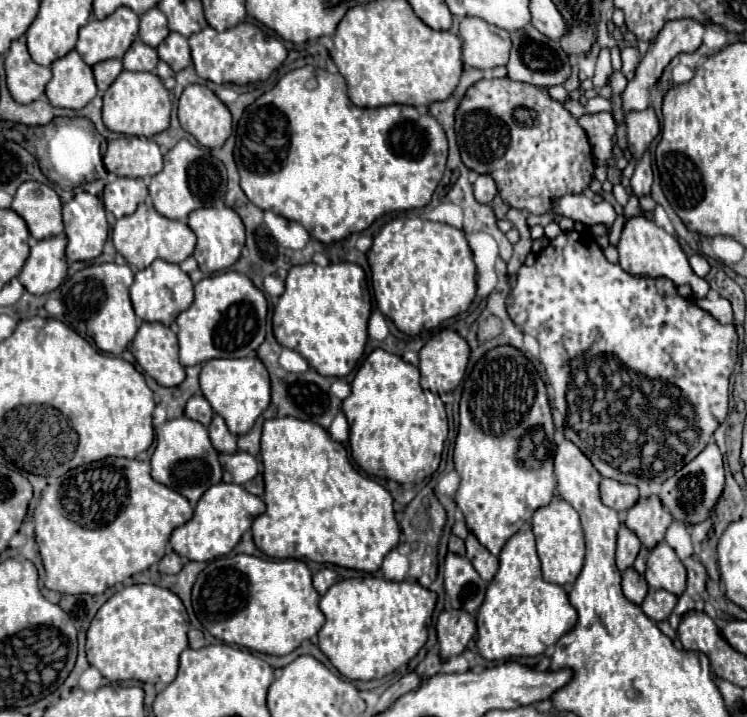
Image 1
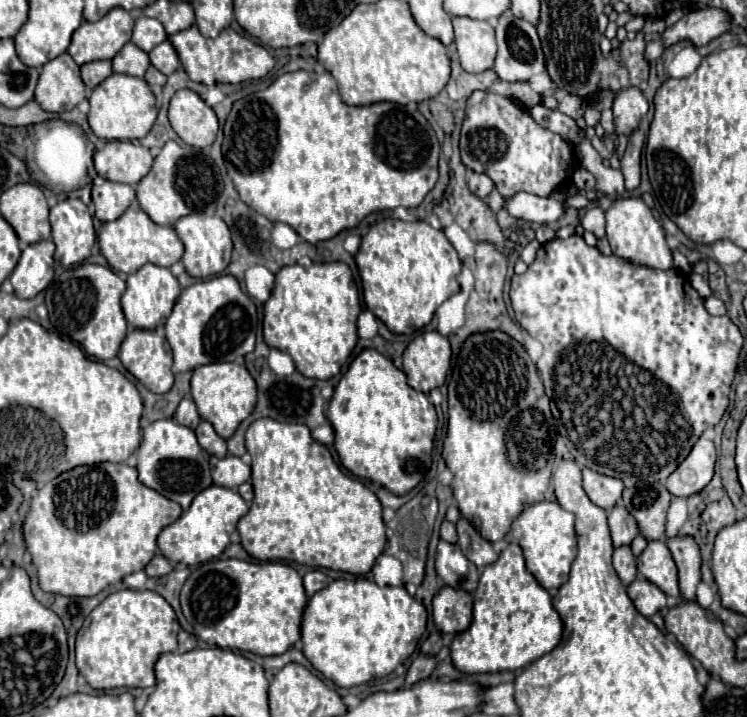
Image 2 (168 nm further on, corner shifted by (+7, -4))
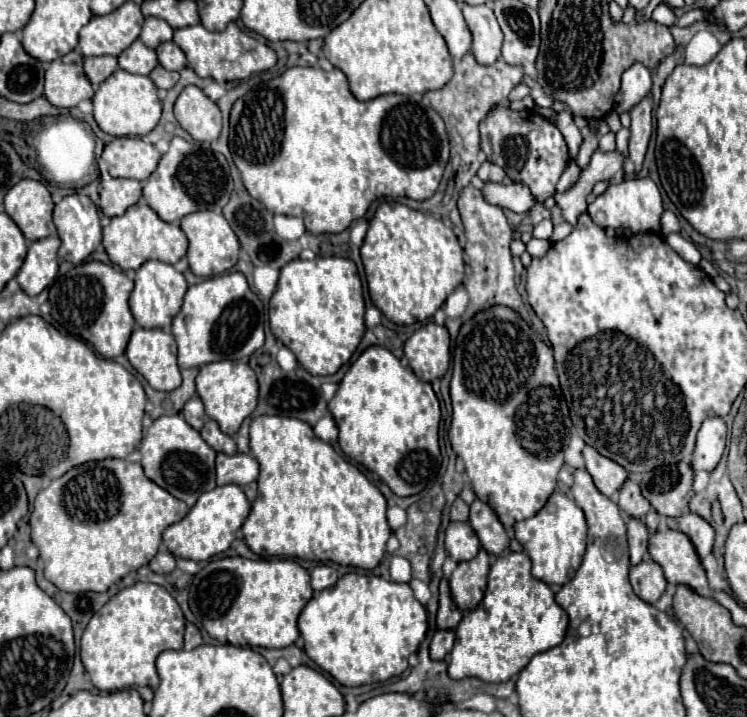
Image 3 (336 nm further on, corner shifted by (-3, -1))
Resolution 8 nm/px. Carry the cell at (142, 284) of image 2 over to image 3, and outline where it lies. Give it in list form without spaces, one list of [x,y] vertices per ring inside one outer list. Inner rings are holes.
[[[146,261],[134,277],[134,291],[130,295],[130,309],[138,325],[142,327],[170,327],[174,315],[182,307],[182,299],[188,285],[182,273],[178,273],[172,265],[162,261]]]

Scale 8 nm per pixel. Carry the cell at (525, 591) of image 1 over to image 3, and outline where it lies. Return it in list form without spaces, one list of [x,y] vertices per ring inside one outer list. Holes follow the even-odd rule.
[[[524,551],[498,557],[490,567],[488,589],[482,603],[474,611],[464,613],[456,627],[448,675],[452,679],[478,677],[488,683],[508,681],[520,673],[536,653],[560,645],[566,627],[568,615],[556,603],[552,589],[544,581],[532,577],[530,557]]]

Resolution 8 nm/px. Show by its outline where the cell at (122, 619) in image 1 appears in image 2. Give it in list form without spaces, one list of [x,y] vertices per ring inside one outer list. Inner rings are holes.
[[[120,590],[100,602],[76,636],[76,666],[96,690],[150,688],[156,684],[154,664],[164,652],[176,650],[180,624],[172,606],[152,590]]]

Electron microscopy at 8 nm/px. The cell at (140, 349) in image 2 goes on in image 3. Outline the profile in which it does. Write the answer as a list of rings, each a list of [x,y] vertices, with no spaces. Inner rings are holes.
[[[138,327],[134,329],[128,347],[126,347],[126,357],[130,365],[156,389],[156,391],[174,391],[182,383],[182,375],[176,363],[176,343],[172,333],[164,333],[162,329],[144,329]]]

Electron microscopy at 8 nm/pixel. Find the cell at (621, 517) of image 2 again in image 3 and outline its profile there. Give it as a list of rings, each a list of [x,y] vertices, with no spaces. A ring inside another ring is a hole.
[[[630,479],[624,483],[624,487],[620,489],[620,497],[618,497],[618,507],[632,519],[644,519],[648,515],[648,511],[652,509],[650,503],[642,497],[640,487],[636,483],[632,483]]]

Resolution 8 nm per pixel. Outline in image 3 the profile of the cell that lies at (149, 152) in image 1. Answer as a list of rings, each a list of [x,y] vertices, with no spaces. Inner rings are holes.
[[[118,137],[104,147],[102,159],[112,177],[132,177],[144,181],[160,161],[160,151],[140,137]]]

